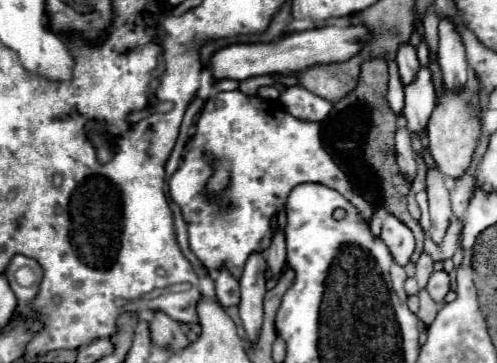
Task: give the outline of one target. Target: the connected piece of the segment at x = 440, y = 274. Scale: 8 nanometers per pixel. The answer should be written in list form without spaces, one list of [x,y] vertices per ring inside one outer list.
[[[433,271],[425,289],[433,297],[433,301],[441,303],[443,297],[447,295],[447,291],[449,291],[449,275],[445,271]]]

